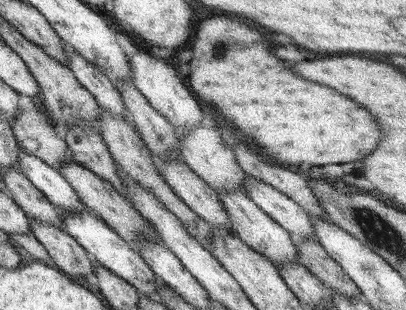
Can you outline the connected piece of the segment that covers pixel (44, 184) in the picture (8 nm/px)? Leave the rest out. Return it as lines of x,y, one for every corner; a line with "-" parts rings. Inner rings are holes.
22,151
18,154
16,168
25,174
30,183
33,183
33,186
37,187
37,190
43,193
51,204
59,209
79,214
81,210
87,208
57,168
50,167
41,159

